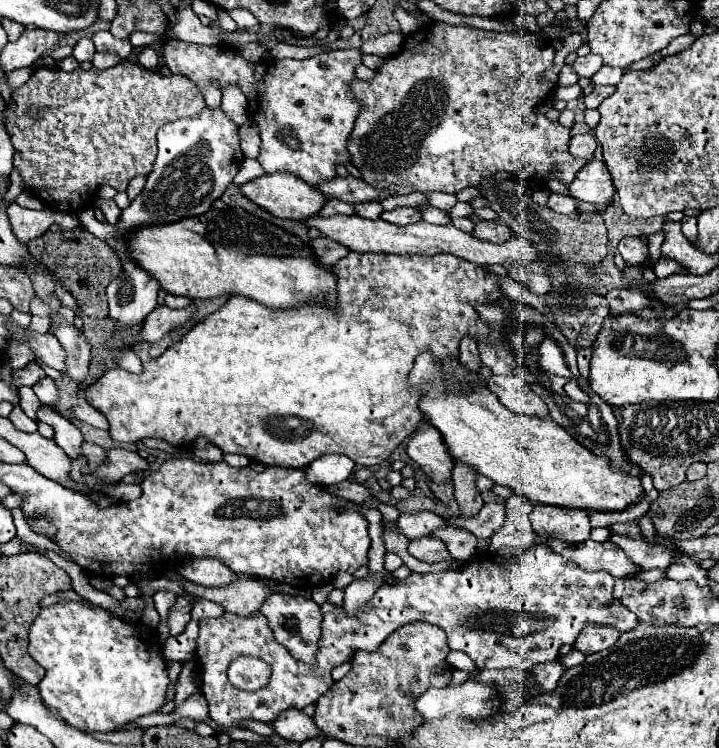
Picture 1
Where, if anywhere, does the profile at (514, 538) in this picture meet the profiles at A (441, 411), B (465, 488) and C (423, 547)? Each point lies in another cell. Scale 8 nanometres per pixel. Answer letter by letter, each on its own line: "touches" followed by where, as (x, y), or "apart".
A: touches (524, 496)
B: apart
C: apart

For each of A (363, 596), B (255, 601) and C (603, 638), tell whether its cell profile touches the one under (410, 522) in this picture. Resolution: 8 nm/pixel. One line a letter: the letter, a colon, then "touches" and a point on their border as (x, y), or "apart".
A: apart
B: apart
C: apart

